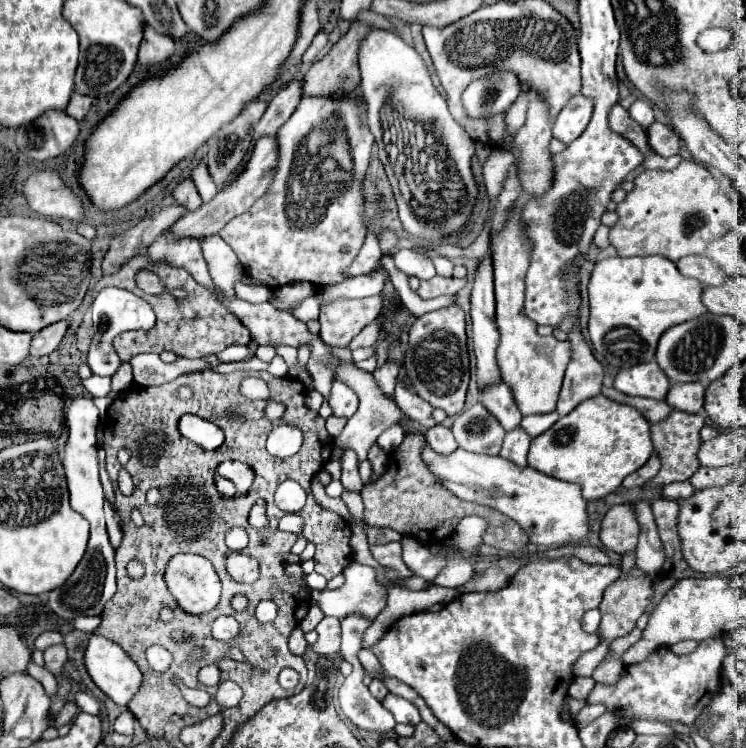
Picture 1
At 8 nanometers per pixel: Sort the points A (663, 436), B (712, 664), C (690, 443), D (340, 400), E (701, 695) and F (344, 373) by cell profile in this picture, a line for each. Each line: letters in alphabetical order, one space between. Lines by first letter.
A C
B E
D
F

